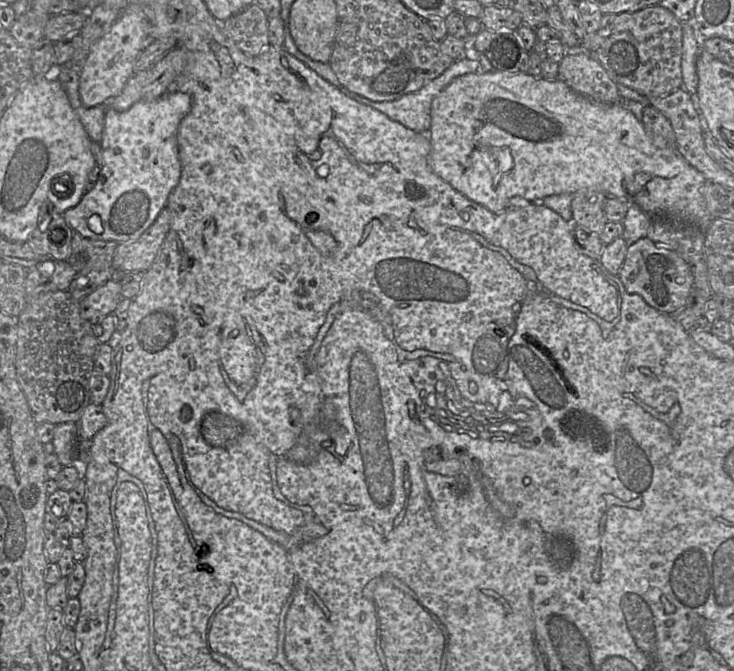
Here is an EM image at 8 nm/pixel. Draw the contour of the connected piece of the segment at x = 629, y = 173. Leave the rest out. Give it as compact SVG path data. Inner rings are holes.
M493 71L487 73L470 73L454 78L432 101L431 125L427 135L431 144L429 157L430 166L435 174L449 183L455 190L494 213L503 212L512 206L514 198L523 198L529 202L540 202L543 198L555 194L573 194L588 188L626 199L630 204L637 205L652 218L666 218L672 221L683 221L698 227L704 234L714 219L709 212L701 187L707 180L704 175L690 165L676 147L657 147L648 134L643 123L621 103L604 103L588 98L572 90L559 78L547 80L528 73L509 73Z

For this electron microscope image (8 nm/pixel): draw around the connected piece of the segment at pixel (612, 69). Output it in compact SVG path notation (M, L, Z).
M657 4L635 12L603 14L599 29L587 33L580 45L592 53L614 82L645 97L655 97L682 87L682 36L682 23L670 10Z

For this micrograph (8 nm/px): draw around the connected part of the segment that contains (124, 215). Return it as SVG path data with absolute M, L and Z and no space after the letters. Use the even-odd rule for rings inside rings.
M167 91L164 95L153 100L141 100L134 103L126 111L117 111L112 108L106 108L104 118L104 128L100 146L102 149L103 165L96 184L88 189L83 195L79 204L65 211L63 214L67 224L85 238L91 240L104 240L104 241L116 241L118 243L125 241L132 241L137 239L152 223L156 220L160 212L167 204L168 197L173 189L177 186L181 178L181 161L179 158L179 149L177 142L177 132L181 120L189 113L192 106L192 98L188 93L182 91ZM93 214L98 214L103 223L104 231L102 233L96 233L89 227L88 220Z

